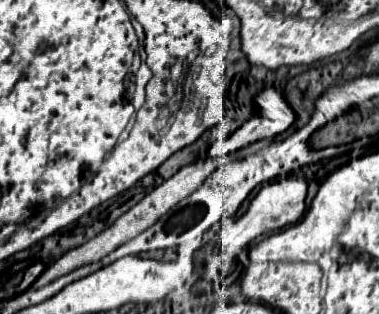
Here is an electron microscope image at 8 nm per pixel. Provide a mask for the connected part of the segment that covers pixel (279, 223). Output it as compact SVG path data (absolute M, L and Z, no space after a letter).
M290 176L286 180L278 180L278 182L272 182L272 184L266 184L258 194L256 198L250 202L250 208L248 212L238 218L236 222L230 222L228 226L222 228L220 232L220 240L218 240L218 256L220 256L220 270L222 274L226 274L230 270L230 266L234 264L238 252L248 246L256 236L268 232L268 230L278 230L278 228L284 228L284 226L290 226L294 222L300 220L300 216L304 214L304 200L306 200L306 182L300 178L300 176Z

